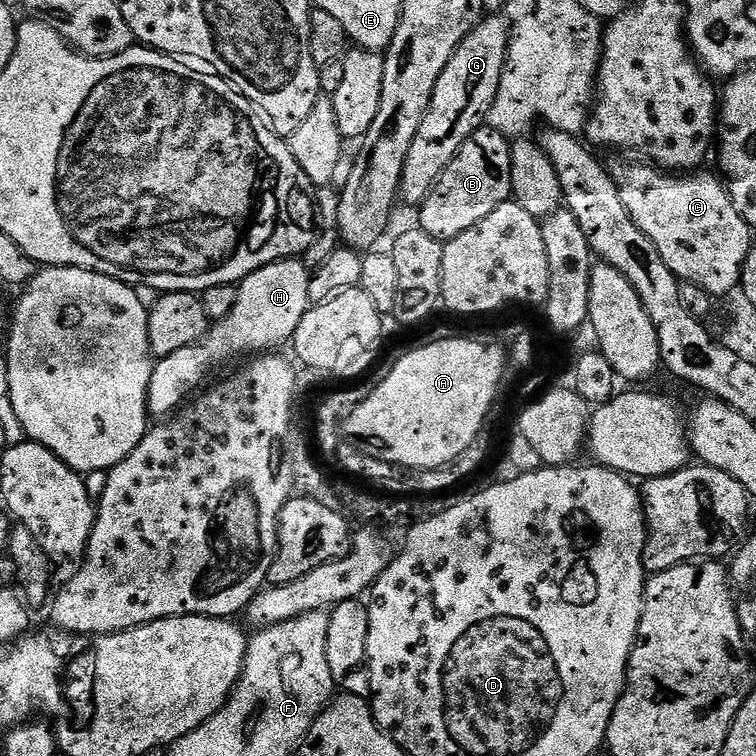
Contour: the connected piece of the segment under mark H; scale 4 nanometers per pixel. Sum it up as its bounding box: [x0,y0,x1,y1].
[148,258,310,418]

